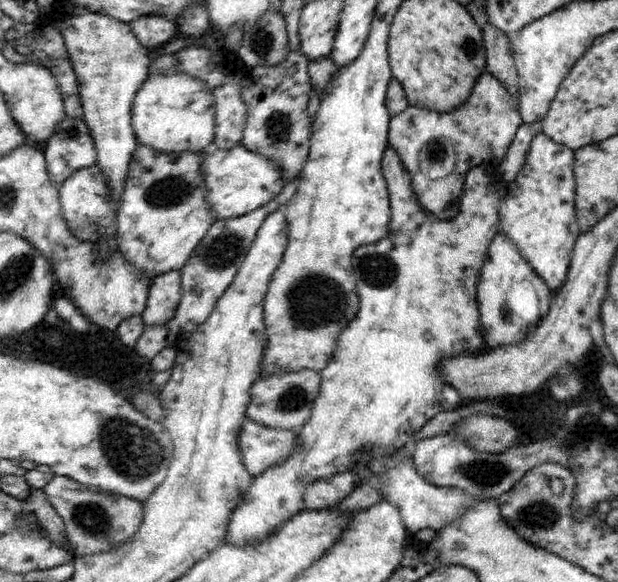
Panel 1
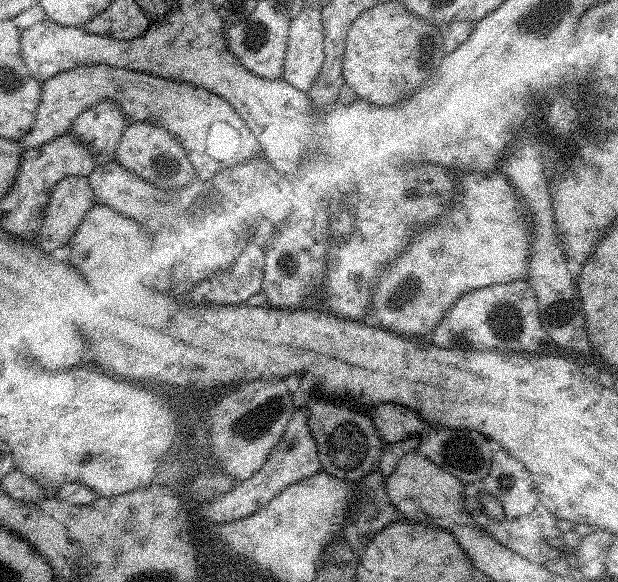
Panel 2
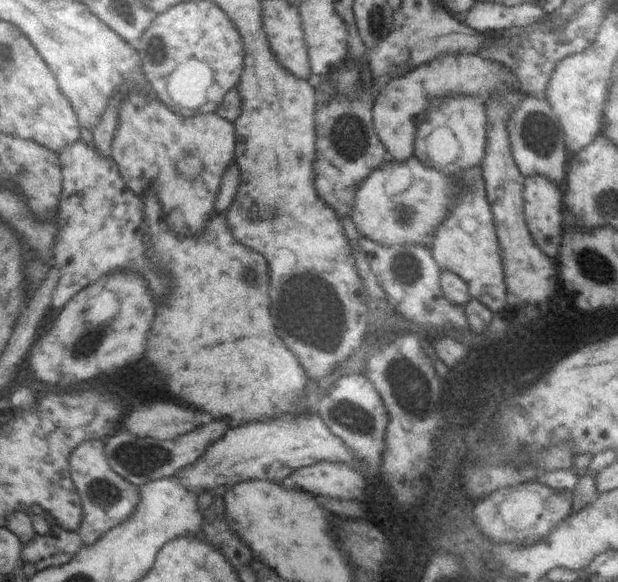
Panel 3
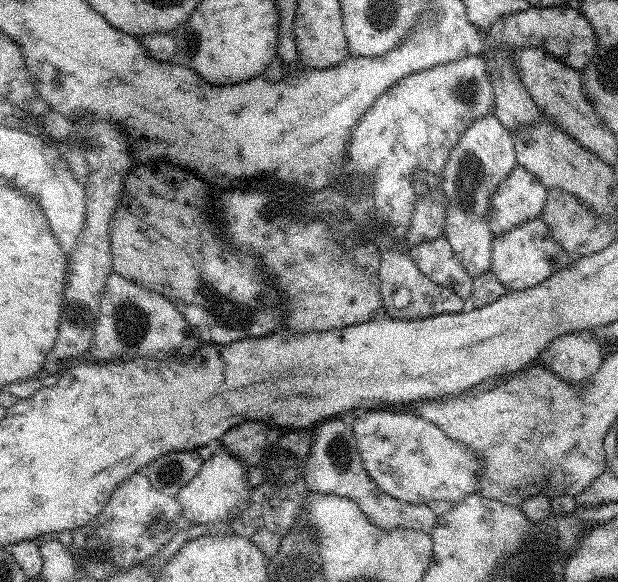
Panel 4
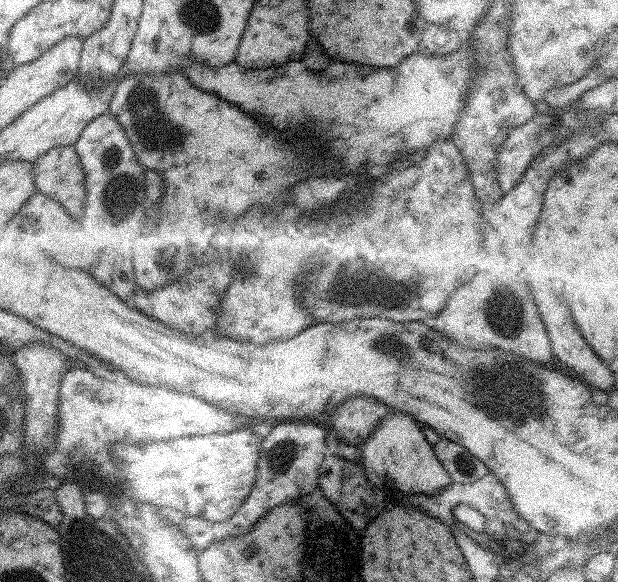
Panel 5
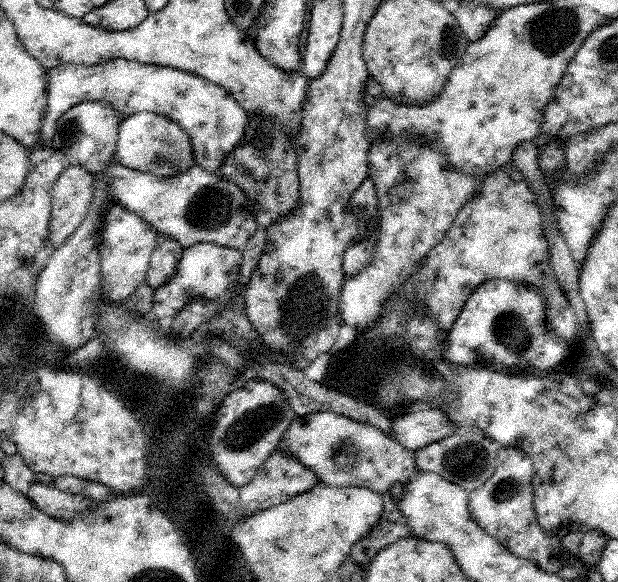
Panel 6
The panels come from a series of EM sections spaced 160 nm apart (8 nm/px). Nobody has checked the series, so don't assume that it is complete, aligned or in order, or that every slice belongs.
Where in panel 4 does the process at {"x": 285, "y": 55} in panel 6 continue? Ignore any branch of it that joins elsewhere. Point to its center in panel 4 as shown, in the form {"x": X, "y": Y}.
{"x": 373, "y": 19}

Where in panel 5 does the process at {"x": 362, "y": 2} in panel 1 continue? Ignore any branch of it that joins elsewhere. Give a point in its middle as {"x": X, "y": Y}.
{"x": 277, "y": 36}

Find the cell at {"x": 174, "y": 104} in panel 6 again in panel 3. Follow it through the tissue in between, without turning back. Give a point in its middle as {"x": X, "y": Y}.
{"x": 399, "y": 106}

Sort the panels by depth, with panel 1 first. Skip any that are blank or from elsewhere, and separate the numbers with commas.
1, 3, 6, 2, 4, 5

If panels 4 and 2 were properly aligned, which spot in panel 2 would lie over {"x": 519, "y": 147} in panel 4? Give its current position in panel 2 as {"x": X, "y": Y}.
{"x": 101, "y": 146}

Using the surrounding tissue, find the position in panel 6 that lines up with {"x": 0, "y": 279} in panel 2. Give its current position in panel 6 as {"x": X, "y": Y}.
{"x": 1, "y": 275}

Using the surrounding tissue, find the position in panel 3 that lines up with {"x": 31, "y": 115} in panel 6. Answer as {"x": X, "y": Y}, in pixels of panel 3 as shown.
{"x": 581, "y": 113}

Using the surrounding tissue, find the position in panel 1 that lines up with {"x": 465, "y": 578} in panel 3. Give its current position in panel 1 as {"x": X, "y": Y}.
{"x": 149, "y": 571}

